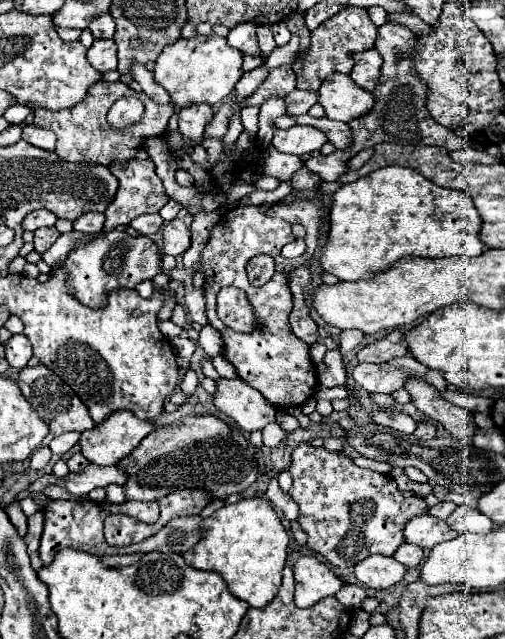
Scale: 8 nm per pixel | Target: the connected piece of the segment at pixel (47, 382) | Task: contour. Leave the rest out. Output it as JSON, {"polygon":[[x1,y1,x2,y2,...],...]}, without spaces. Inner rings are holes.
{"polygon":[[42,364,36,366,36,368,22,368,20,378,18,378,18,386,20,386,22,394,26,396,26,400,30,402,30,406,50,426,50,432,44,438,42,446,48,446,52,442,52,438,56,438,64,432,70,432,70,430,84,432,84,430,90,430,94,426,94,420,90,418,90,412,80,402,80,398,74,394,74,390,68,384,64,384,62,380,58,380,58,376,50,368,42,366]]}

